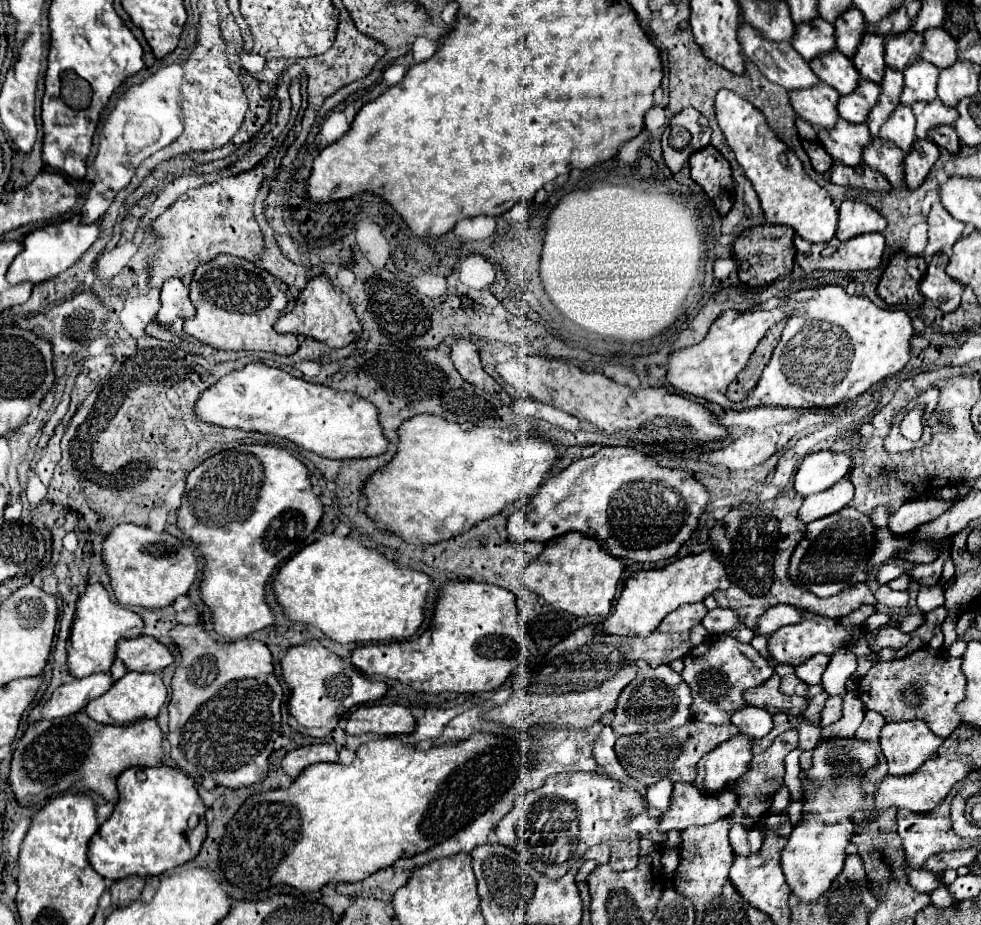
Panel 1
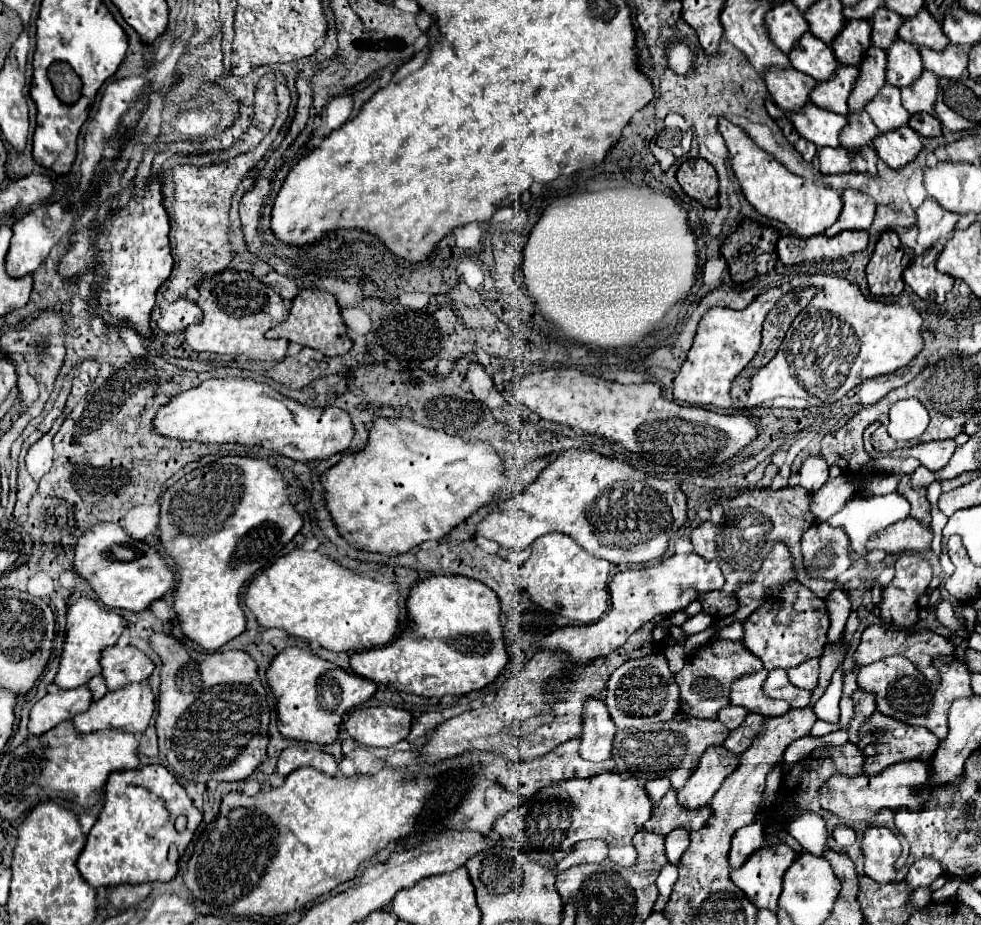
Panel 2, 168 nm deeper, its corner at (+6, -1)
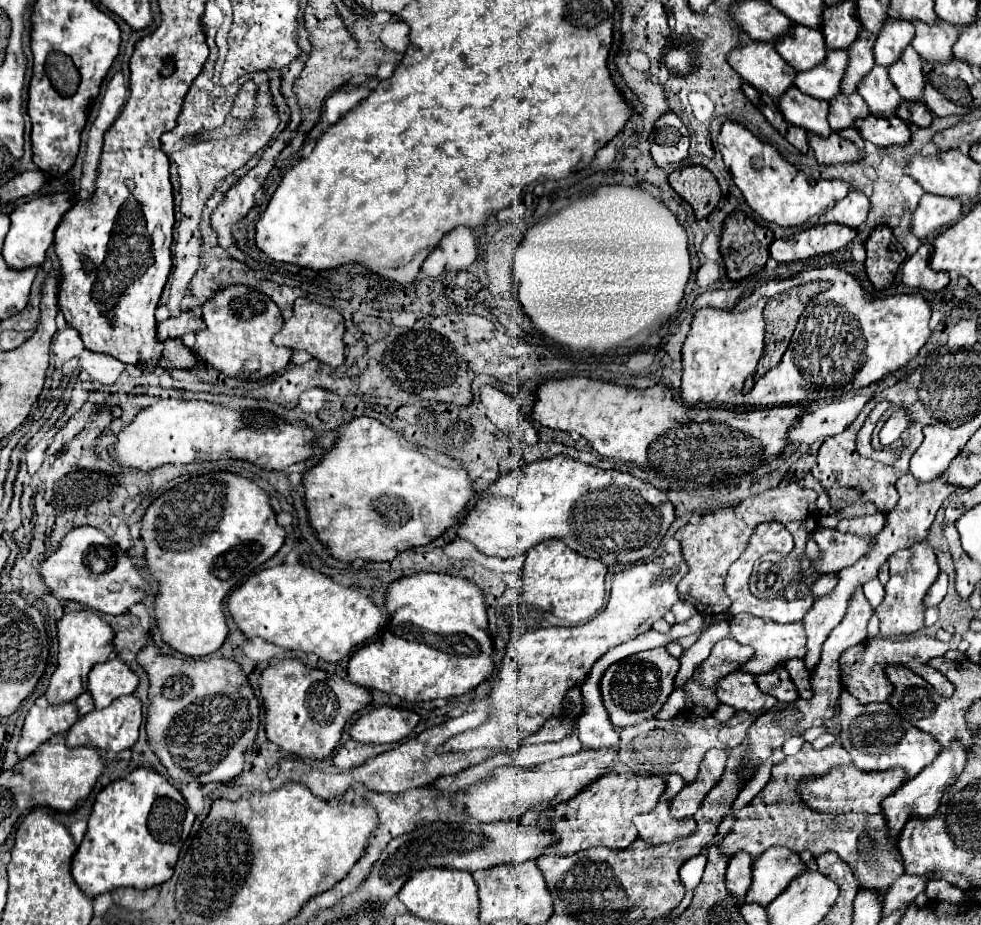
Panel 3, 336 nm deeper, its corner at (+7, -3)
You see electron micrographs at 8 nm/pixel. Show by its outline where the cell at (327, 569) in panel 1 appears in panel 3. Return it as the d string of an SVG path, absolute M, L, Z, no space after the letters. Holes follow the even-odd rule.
M301 563L295 565L277 565L271 569L261 569L253 577L249 577L245 583L241 583L237 589L233 589L231 595L227 595L227 609L237 623L239 631L247 637L261 637L267 643L273 643L283 649L291 651L303 651L303 653L315 653L319 659L335 663L347 657L353 649L367 643L377 631L381 623L381 611L375 607L375 603L359 593L353 587L343 587L323 573L305 567Z

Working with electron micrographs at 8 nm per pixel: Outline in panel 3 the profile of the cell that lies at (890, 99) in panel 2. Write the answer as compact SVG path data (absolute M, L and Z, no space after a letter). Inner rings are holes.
M875 65L873 71L857 85L857 93L867 101L869 111L877 117L891 117L901 103L901 95L897 95L897 87L893 87L889 73L885 67Z

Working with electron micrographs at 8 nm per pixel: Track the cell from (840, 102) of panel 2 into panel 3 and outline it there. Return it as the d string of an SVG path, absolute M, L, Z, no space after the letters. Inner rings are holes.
M829 51L821 67L813 67L813 71L797 71L793 85L811 97L829 101L841 91L841 79L845 75L847 61L847 51Z

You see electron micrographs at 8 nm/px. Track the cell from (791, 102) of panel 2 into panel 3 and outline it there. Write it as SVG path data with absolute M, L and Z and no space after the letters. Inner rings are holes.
M749 41L729 51L729 65L755 89L779 99L795 79L795 69L775 51L773 43Z

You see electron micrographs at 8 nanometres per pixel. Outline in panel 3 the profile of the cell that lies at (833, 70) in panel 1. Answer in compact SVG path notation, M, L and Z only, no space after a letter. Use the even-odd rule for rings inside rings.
M793 25L793 31L775 43L775 49L797 71L807 71L825 61L827 47L821 31L809 31L809 27Z

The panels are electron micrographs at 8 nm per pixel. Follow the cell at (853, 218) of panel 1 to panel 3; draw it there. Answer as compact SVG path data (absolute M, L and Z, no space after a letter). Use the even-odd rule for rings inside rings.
M851 189L845 199L837 201L827 213L819 217L819 223L841 223L851 229L857 229L859 225L865 223L869 213L869 199L857 191Z

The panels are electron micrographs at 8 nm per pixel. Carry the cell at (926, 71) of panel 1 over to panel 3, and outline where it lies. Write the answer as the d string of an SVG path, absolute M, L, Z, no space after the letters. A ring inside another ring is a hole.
M885 19L879 35L877 35L877 43L873 47L873 55L875 61L883 67L889 67L891 63L895 63L903 49L911 43L915 35L915 27L913 23L905 23L905 19Z

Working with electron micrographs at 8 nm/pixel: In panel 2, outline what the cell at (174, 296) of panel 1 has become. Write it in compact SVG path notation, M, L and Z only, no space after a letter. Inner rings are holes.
M180 297L162 311L162 317L158 319L158 327L166 333L176 333L176 331L184 331L192 323L198 323L200 319L202 319L200 307L188 301L186 297Z

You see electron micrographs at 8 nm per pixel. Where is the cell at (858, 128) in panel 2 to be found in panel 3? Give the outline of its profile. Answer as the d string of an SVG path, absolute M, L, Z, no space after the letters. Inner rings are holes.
M859 93L853 95L837 95L837 99L829 101L829 125L833 131L841 131L845 127L853 127L855 119L865 117L869 113L867 103Z

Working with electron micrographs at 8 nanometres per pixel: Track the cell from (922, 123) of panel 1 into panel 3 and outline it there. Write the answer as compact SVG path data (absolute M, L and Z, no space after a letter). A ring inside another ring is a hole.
M911 45L901 53L901 59L889 67L889 77L903 99L921 101L925 79L921 71L921 57L913 51Z

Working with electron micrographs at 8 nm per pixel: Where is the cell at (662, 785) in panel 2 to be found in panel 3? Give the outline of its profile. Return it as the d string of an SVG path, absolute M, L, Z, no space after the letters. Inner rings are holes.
M669 775L669 777L667 777L667 787L665 787L663 799L671 801L671 799L683 789L683 785L685 785L685 781L681 779L681 775Z

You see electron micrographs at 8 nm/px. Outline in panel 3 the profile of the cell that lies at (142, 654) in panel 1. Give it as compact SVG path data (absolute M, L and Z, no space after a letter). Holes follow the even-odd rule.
M111 659L93 667L87 679L87 691L93 697L95 709L105 709L113 699L131 695L137 683L139 677L121 659Z

